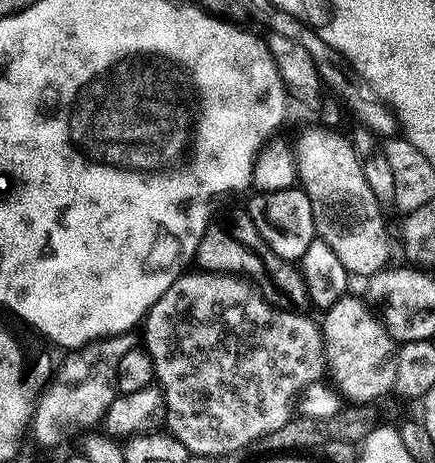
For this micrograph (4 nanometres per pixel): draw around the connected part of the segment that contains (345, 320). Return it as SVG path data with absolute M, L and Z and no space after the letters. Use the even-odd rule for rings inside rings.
M345 295L328 309L323 310L322 332L327 368L332 373L335 388L348 403L376 403L380 398L393 392L396 383L396 350L397 342L392 340L384 322L374 312L373 306L363 296Z

